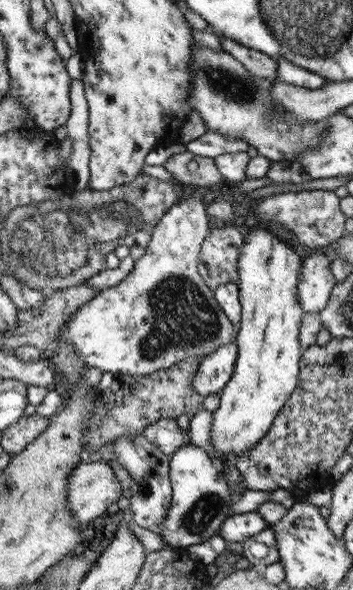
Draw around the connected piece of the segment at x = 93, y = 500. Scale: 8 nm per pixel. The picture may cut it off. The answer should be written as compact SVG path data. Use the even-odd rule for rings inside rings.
M79 462L69 474L66 503L77 525L82 526L105 514L123 491L109 462Z

